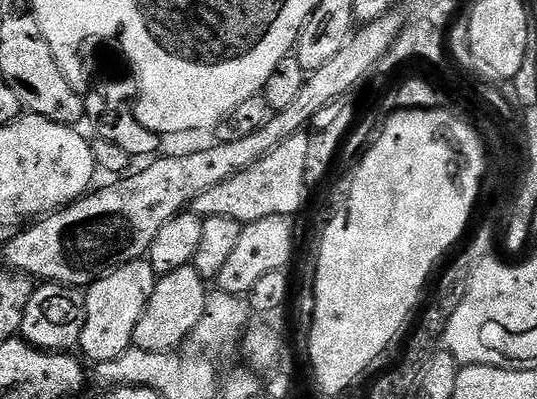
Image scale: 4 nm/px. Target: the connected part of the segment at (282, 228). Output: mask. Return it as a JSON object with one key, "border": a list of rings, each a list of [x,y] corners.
{"border":[[[266,215],[266,219],[247,222],[240,230],[233,253],[214,279],[218,289],[243,298],[252,292],[254,283],[258,283],[262,275],[270,275],[270,271],[279,269],[287,270],[292,261],[292,252],[296,249],[296,229],[292,223],[293,218],[286,215]]]}

